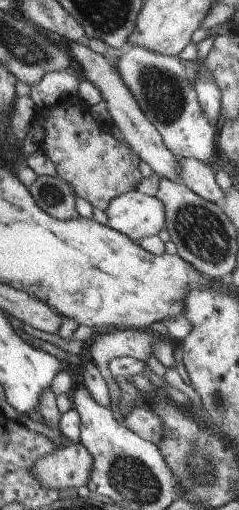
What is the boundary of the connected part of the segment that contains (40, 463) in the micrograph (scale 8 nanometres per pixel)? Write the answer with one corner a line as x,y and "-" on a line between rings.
70,443
38,458
32,464
30,474
42,488
61,492
66,488
85,486
90,470
90,454
82,444

